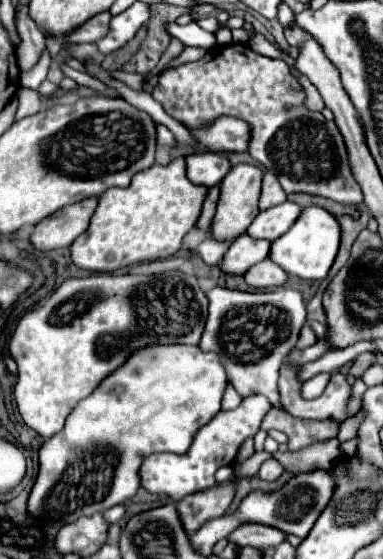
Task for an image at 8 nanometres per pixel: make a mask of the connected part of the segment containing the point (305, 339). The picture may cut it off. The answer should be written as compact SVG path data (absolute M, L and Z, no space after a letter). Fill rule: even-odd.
M304 326L302 332L300 332L300 338L298 338L298 342L296 342L296 348L298 348L298 350L304 350L304 348L316 344L316 340L318 340L316 334L314 334L308 326Z

